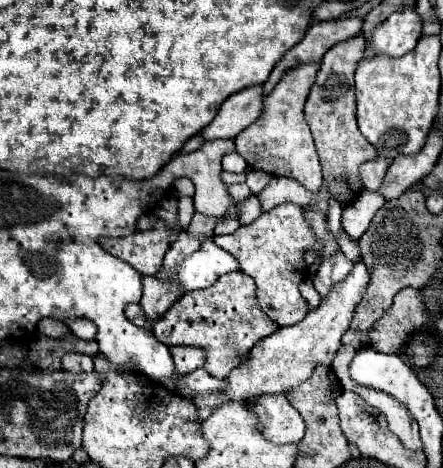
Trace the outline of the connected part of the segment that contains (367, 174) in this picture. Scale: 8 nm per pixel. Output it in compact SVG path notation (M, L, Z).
M375 158L369 160L361 166L361 182L365 190L379 190L379 186L383 184L385 172L389 168L389 162L383 158Z

